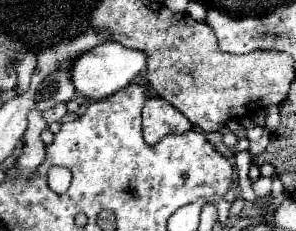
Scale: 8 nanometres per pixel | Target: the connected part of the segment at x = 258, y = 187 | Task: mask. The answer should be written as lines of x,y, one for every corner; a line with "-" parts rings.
260,177
254,185
252,185
254,193
260,197
260,203
266,203
268,195
272,193
272,179
266,179
266,177

